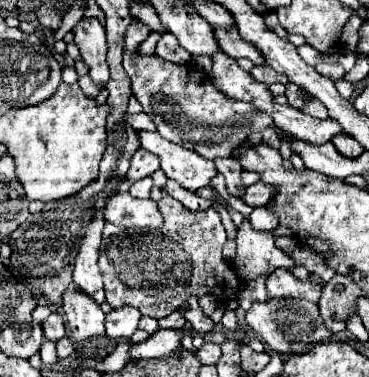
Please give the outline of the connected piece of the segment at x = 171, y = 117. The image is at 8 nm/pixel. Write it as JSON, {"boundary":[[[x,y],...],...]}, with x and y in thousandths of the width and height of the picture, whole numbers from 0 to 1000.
{"boundary":[[[355,61],[344,88],[339,88],[339,146],[333,146],[333,183],[344,188],[350,210],[355,210],[355,231],[360,231],[360,252],[377,263],[377,273],[388,279],[388,294],[409,310],[409,321],[420,326],[425,347],[469,374],[485,379],[518,401],[534,401],[539,411],[550,411],[556,422],[588,422],[588,416],[621,416],[637,401],[637,385],[653,385],[653,374],[664,374],[686,347],[713,347],[718,337],[740,337],[734,332],[734,310],[724,310],[724,300],[702,300],[702,289],[691,289],[686,279],[653,273],[653,268],[626,268],[615,263],[610,247],[599,247],[593,236],[583,236],[583,225],[556,210],[550,188],[523,183],[512,188],[507,172],[474,172],[458,167],[436,151],[420,146],[393,146],[377,151],[366,146],[371,119],[404,93],[404,72],[388,61]]]}

